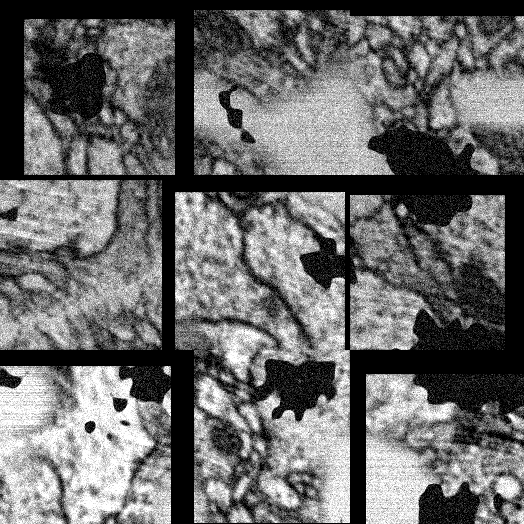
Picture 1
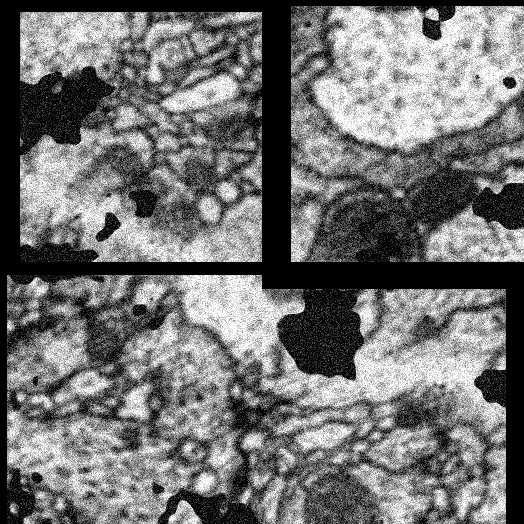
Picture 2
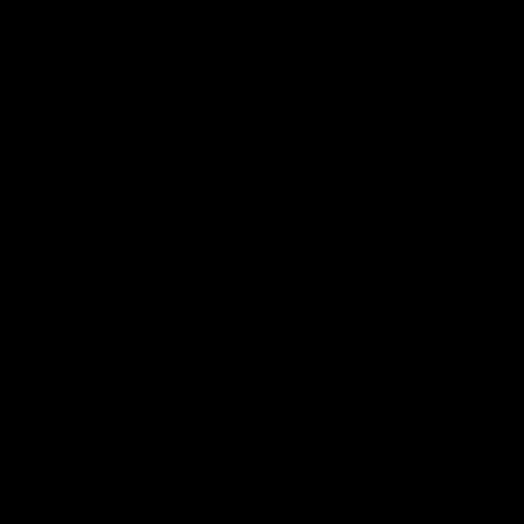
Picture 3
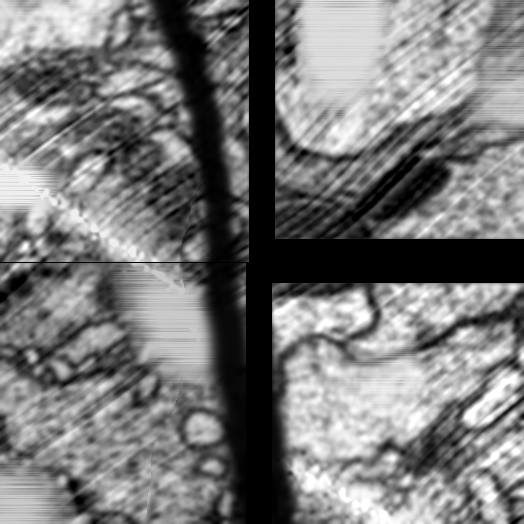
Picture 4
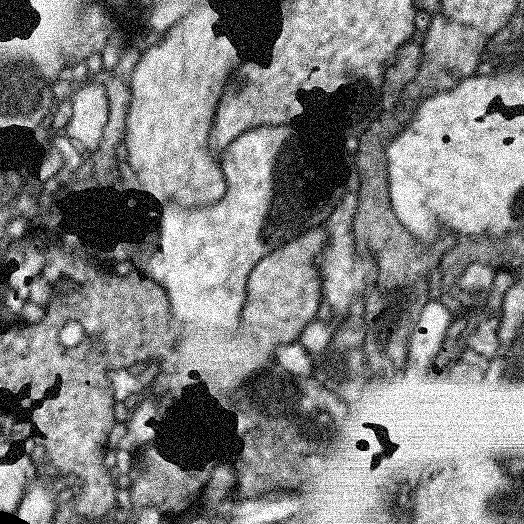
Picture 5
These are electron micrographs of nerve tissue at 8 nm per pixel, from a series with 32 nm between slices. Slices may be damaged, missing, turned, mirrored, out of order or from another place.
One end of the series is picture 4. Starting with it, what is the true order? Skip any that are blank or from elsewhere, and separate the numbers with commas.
4, 2, 5, 1

